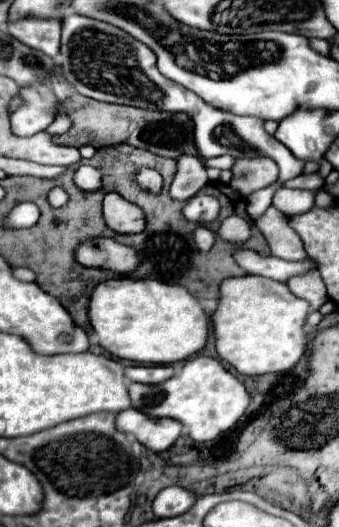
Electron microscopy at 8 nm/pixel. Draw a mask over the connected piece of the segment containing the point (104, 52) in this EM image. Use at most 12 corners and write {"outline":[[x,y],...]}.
{"outline":[[65,17],[65,79],[85,97],[189,113],[197,153],[267,155],[279,179],[251,219],[305,161],[263,129],[163,77],[123,29]]}

